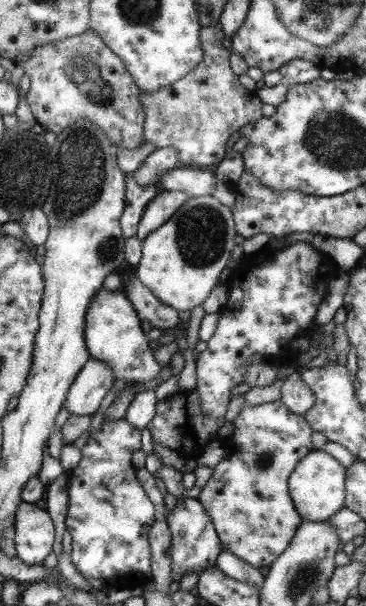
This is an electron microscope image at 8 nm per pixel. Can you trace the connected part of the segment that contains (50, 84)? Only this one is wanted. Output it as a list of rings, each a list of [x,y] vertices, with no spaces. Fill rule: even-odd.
[[[90,29],[83,30],[82,34],[71,35],[69,38],[59,38],[51,43],[31,50],[29,59],[21,62],[24,74],[29,76],[29,89],[26,93],[27,104],[29,105],[35,123],[40,124],[53,136],[71,128],[71,124],[79,118],[85,118],[99,128],[105,138],[123,148],[123,150],[135,150],[143,142],[143,105],[140,103],[140,92],[132,82],[131,74],[119,65],[119,57],[100,40],[99,34],[92,33]]]

